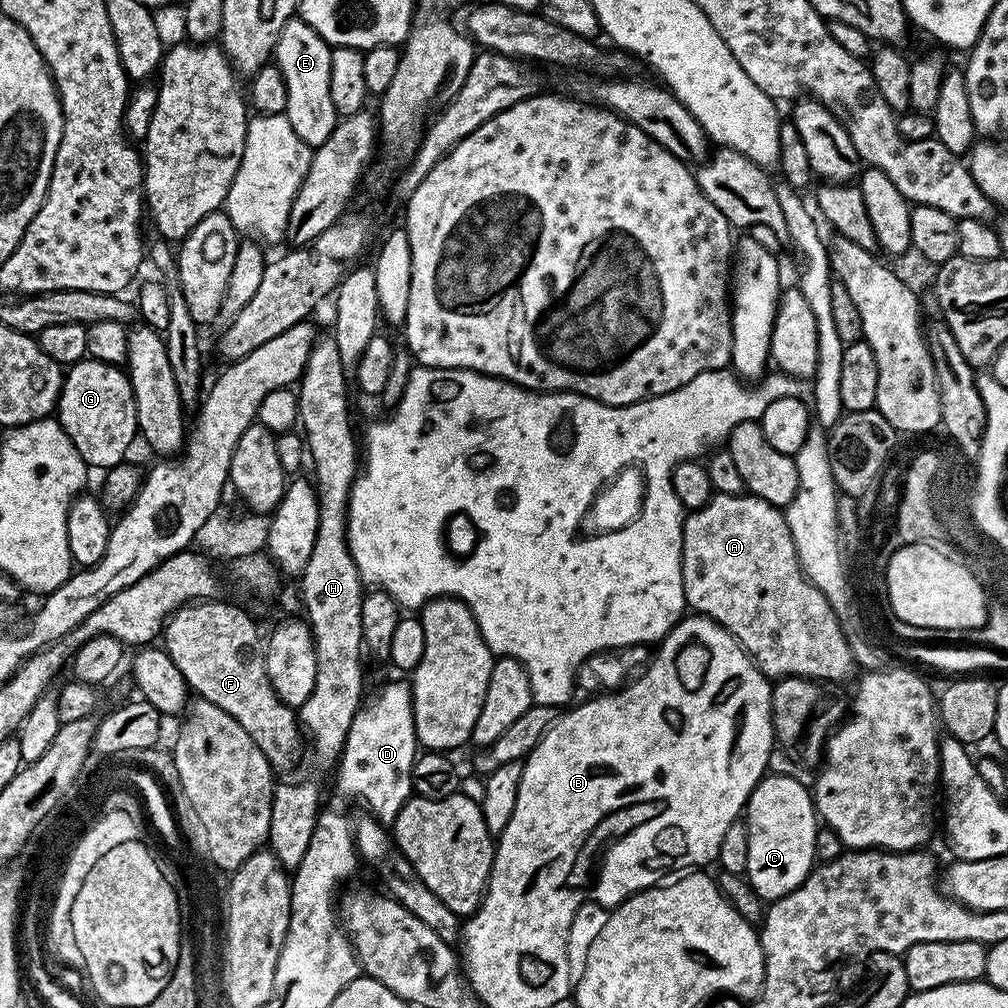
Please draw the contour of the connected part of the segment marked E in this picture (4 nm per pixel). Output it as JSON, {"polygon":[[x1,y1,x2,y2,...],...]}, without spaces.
{"polygon":[[299,18,289,20,280,31,274,53,274,62,282,70,282,78,286,78,286,110,283,115,287,116,290,126,294,126,294,134,314,150,334,134,338,123,334,102,330,99,331,53,328,43]]}

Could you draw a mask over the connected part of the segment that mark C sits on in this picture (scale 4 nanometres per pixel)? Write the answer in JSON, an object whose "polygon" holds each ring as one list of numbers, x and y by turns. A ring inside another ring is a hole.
{"polygon":[[765,775,750,794,746,805,746,823,750,838,750,858,748,859,747,877,752,883,752,889,764,899,771,902,790,894,802,883,814,867,816,851,816,830,818,813,814,803,813,793,809,785,798,782,793,777,783,775]]}

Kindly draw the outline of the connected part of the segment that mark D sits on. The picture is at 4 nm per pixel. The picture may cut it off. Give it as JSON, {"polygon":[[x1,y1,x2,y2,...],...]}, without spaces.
{"polygon":[[400,680,388,684,372,701,361,703,354,722,350,722,350,734,340,753,336,772,336,788,344,796,361,796,369,804,371,815,381,822,392,822,403,804,413,795,412,767,418,755,418,741,414,730,412,709,412,685]]}

